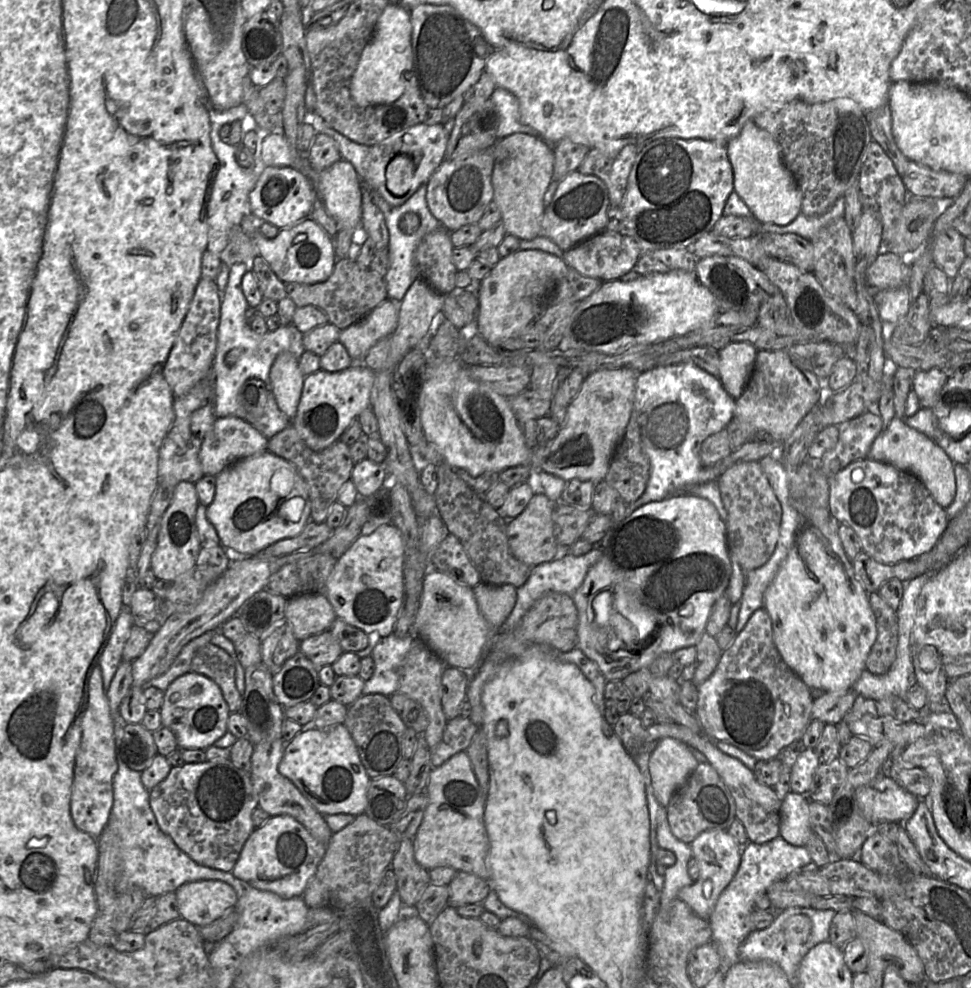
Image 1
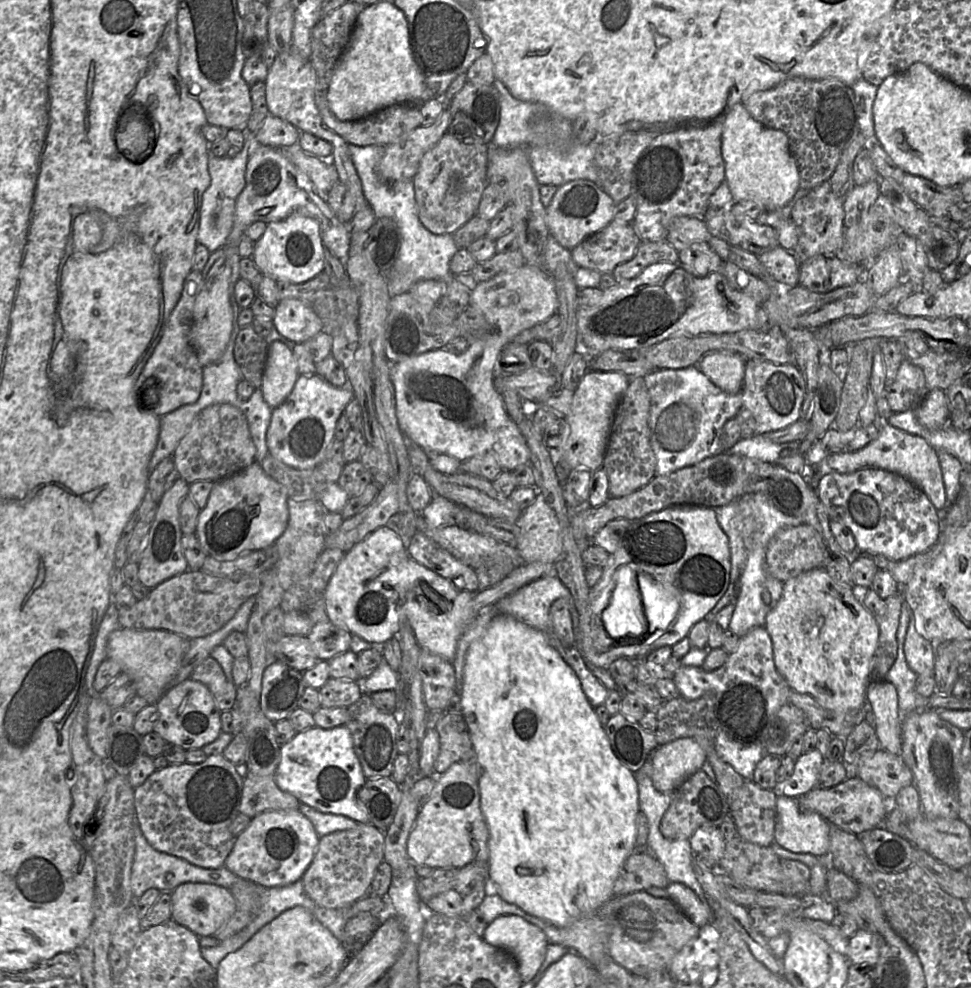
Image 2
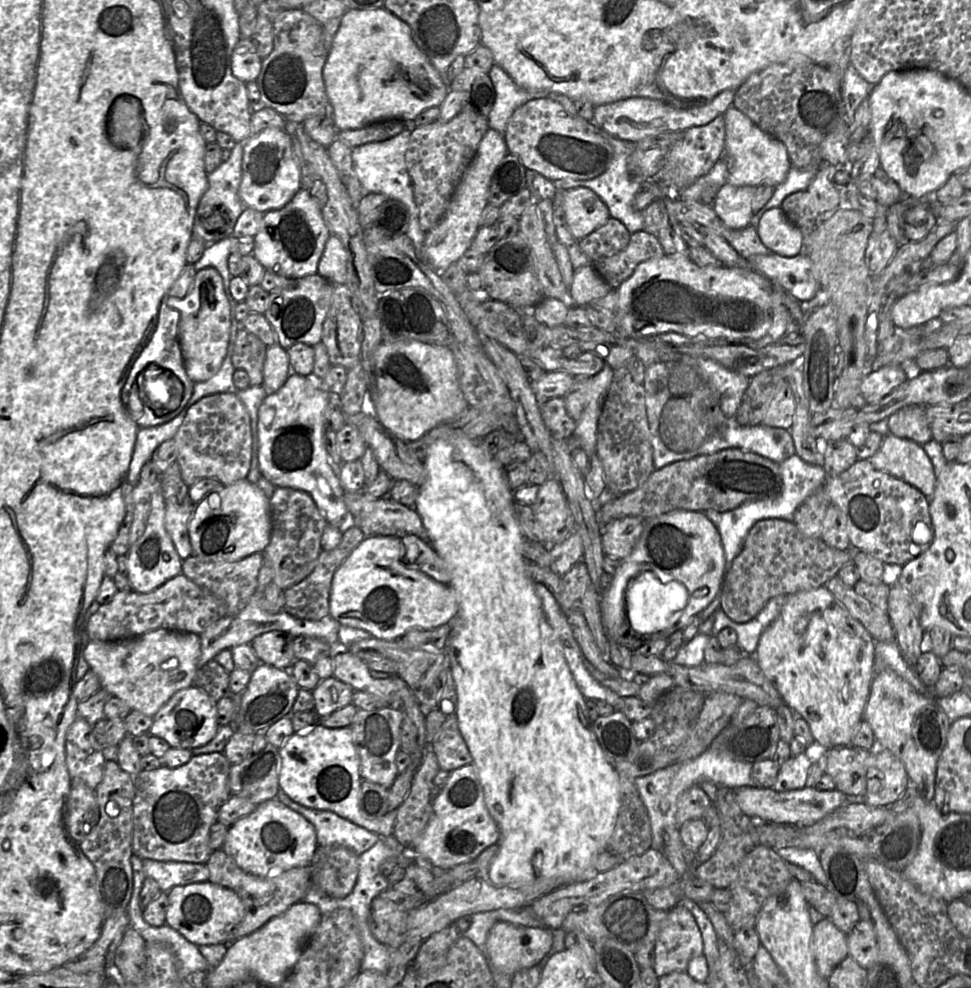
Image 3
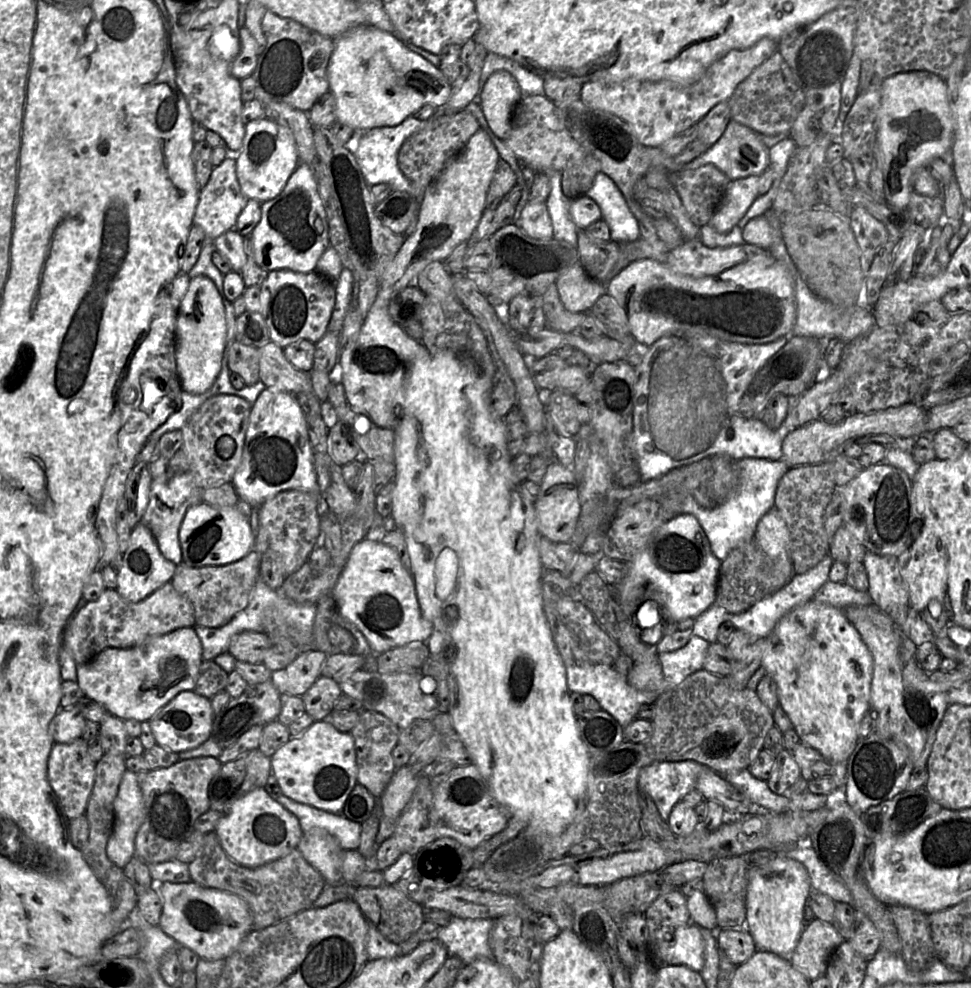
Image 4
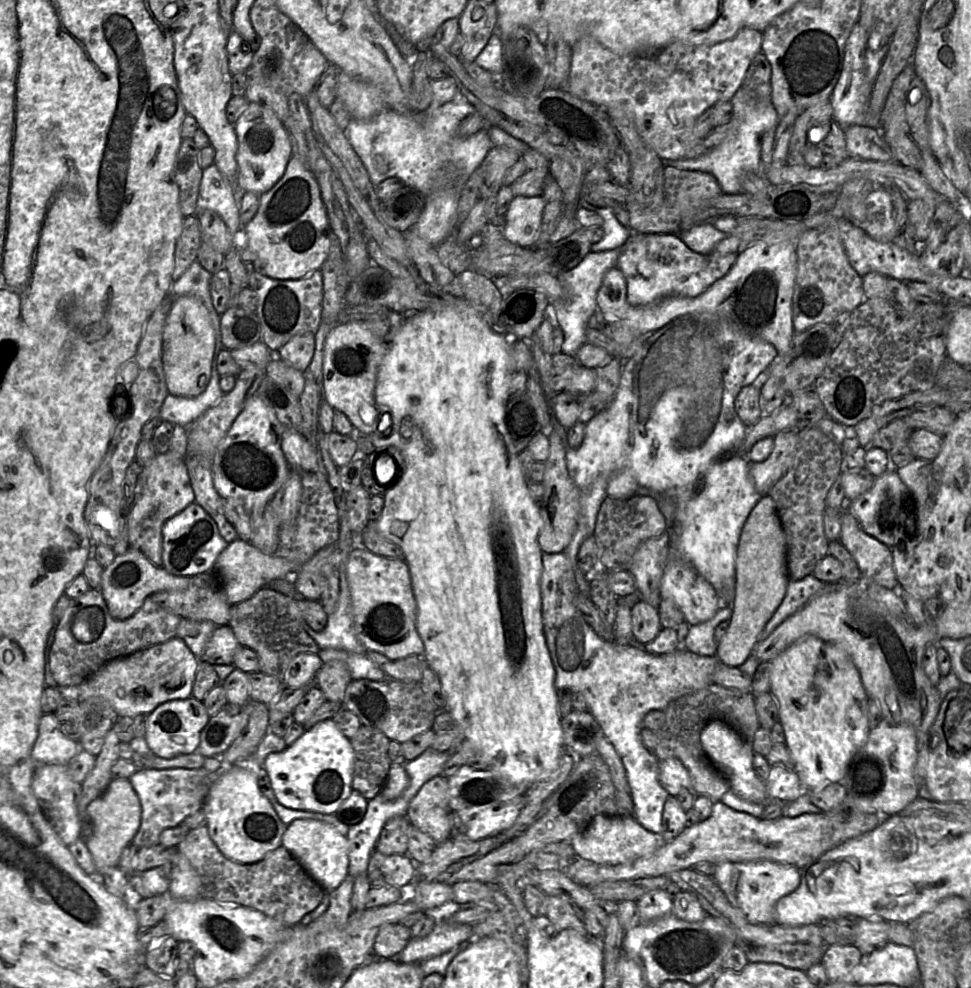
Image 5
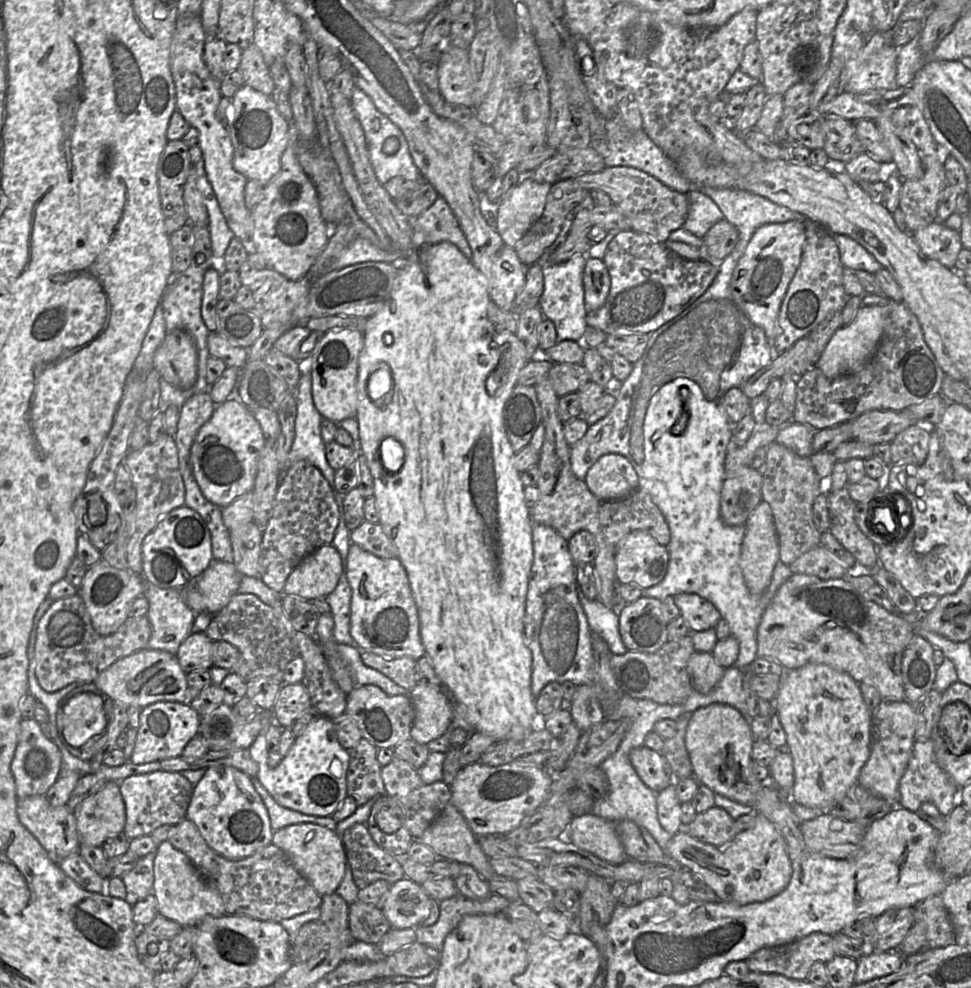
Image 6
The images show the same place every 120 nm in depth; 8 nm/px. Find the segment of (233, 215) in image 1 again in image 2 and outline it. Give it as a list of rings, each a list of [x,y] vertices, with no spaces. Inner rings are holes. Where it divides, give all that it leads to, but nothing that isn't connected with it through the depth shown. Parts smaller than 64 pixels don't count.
[[[246,135],[243,148],[234,157],[216,157],[209,152],[208,170],[211,181],[202,196],[197,242],[205,245],[210,252],[223,247],[232,230],[236,200],[245,187],[248,150],[249,137]]]

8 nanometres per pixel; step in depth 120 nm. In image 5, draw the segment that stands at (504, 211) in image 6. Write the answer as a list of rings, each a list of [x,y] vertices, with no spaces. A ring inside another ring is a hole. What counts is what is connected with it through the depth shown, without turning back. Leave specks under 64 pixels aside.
[[[542,195],[515,196],[506,213],[502,229],[506,239],[521,247],[537,244],[543,221],[545,200]]]

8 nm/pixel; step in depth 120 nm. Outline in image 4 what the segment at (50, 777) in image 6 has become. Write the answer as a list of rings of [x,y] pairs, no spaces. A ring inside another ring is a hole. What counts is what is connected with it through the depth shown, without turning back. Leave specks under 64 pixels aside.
[[[77,705],[61,708],[49,724],[49,733],[55,743],[68,743],[81,737],[87,723]]]

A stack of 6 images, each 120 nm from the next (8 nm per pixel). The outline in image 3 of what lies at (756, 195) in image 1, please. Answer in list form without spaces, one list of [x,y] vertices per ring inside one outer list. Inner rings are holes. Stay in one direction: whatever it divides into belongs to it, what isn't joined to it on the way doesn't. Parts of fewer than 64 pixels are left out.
[[[733,104],[724,113],[724,118],[724,157],[729,171],[727,182],[755,188],[760,184],[769,184],[775,188],[783,182],[793,166],[784,143],[763,131]]]

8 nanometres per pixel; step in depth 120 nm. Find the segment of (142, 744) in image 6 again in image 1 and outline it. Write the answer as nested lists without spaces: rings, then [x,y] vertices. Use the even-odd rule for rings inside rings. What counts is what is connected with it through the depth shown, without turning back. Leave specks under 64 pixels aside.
[[[192,671],[179,676],[168,686],[159,711],[162,726],[175,734],[179,749],[202,750],[213,746],[228,731],[231,713],[220,687],[207,676]]]

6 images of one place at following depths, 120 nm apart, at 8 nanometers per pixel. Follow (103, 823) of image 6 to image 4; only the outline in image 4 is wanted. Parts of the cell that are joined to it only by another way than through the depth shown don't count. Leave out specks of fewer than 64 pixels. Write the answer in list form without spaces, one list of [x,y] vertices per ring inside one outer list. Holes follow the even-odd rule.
[[[126,770],[114,800],[114,826],[106,854],[116,866],[124,868],[135,854],[135,839],[142,826],[146,807],[137,774]]]

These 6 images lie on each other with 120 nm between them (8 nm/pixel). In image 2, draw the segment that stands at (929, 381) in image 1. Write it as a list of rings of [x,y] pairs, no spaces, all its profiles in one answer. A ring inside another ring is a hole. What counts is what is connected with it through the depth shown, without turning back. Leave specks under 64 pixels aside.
[[[905,359],[895,380],[890,385],[887,381],[887,401],[893,413],[914,410],[928,391],[922,369]]]

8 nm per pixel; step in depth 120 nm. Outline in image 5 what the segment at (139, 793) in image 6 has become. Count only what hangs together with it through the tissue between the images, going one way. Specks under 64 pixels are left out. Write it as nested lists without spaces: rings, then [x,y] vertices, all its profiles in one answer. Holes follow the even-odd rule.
[[[204,767],[139,769],[129,781],[141,804],[141,823],[132,844],[137,848],[152,847],[158,845],[160,834],[164,830],[179,826],[185,818],[202,809],[212,785],[212,772]]]

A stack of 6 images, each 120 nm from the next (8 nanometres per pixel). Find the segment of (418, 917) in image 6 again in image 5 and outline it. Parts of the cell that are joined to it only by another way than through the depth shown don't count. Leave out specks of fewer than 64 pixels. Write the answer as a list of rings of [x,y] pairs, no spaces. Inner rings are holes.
[[[410,882],[402,889],[400,901],[415,902],[424,911],[453,901],[452,885],[439,882]]]

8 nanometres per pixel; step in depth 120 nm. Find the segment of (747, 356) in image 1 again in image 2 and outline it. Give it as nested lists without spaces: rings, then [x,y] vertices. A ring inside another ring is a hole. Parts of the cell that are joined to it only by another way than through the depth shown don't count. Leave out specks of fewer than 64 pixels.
[[[730,351],[706,354],[697,367],[719,388],[730,394],[740,393],[743,387],[746,359]]]

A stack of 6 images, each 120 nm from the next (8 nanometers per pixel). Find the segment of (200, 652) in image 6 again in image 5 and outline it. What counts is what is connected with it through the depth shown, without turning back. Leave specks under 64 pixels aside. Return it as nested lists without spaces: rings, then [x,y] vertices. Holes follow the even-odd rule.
[[[218,626],[207,642],[199,661],[205,661],[212,665],[232,664],[235,650],[239,645],[239,641],[229,626]]]

